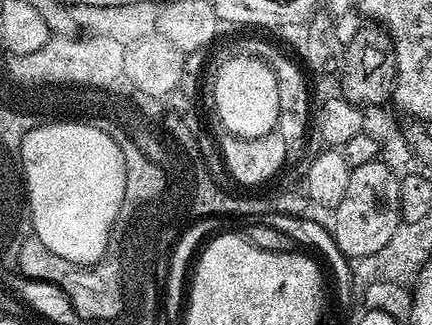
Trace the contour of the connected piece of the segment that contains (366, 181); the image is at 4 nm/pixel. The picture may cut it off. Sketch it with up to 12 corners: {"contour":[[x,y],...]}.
{"contour":[[385,163],[353,167],[332,211],[348,259],[371,256],[403,226],[402,179]]}

